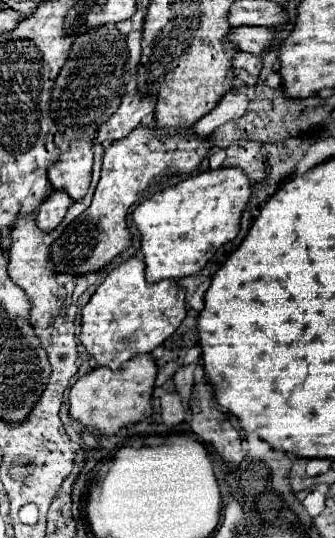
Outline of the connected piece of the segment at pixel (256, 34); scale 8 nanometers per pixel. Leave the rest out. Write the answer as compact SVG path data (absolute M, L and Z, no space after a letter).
M232 27L228 33L228 41L236 45L238 51L250 51L254 55L262 53L266 47L270 47L272 41L272 31L264 27Z

